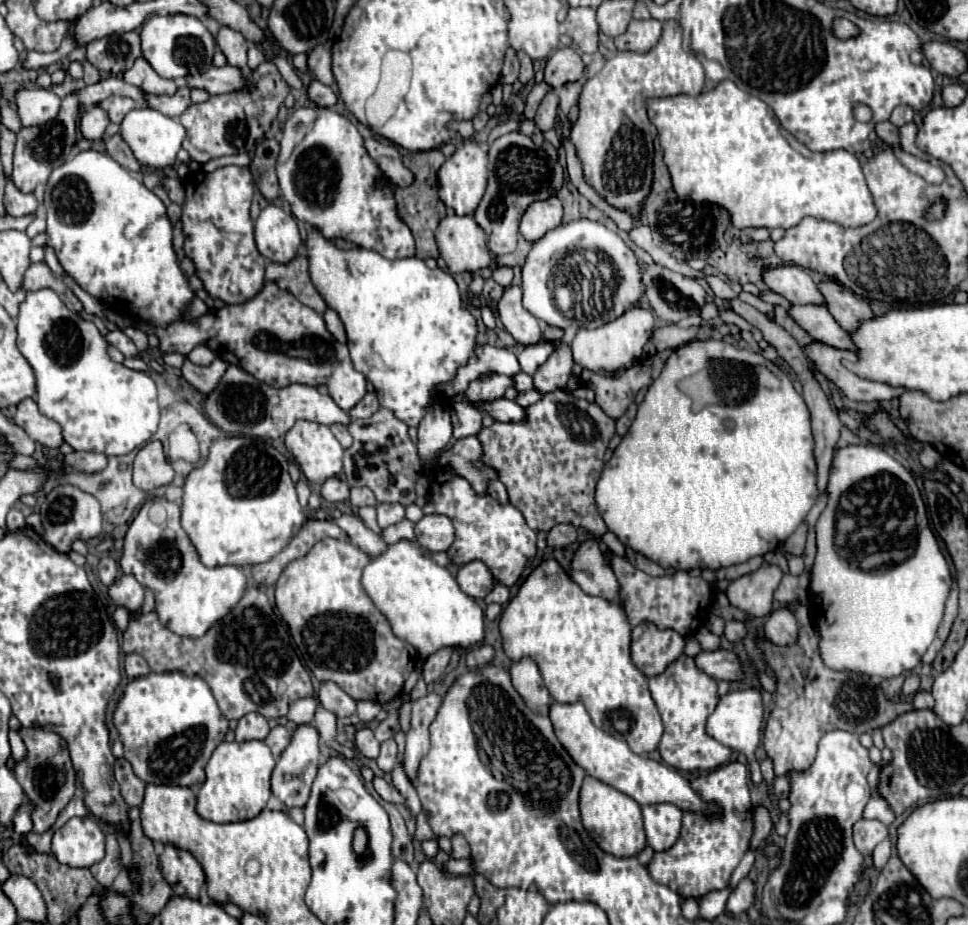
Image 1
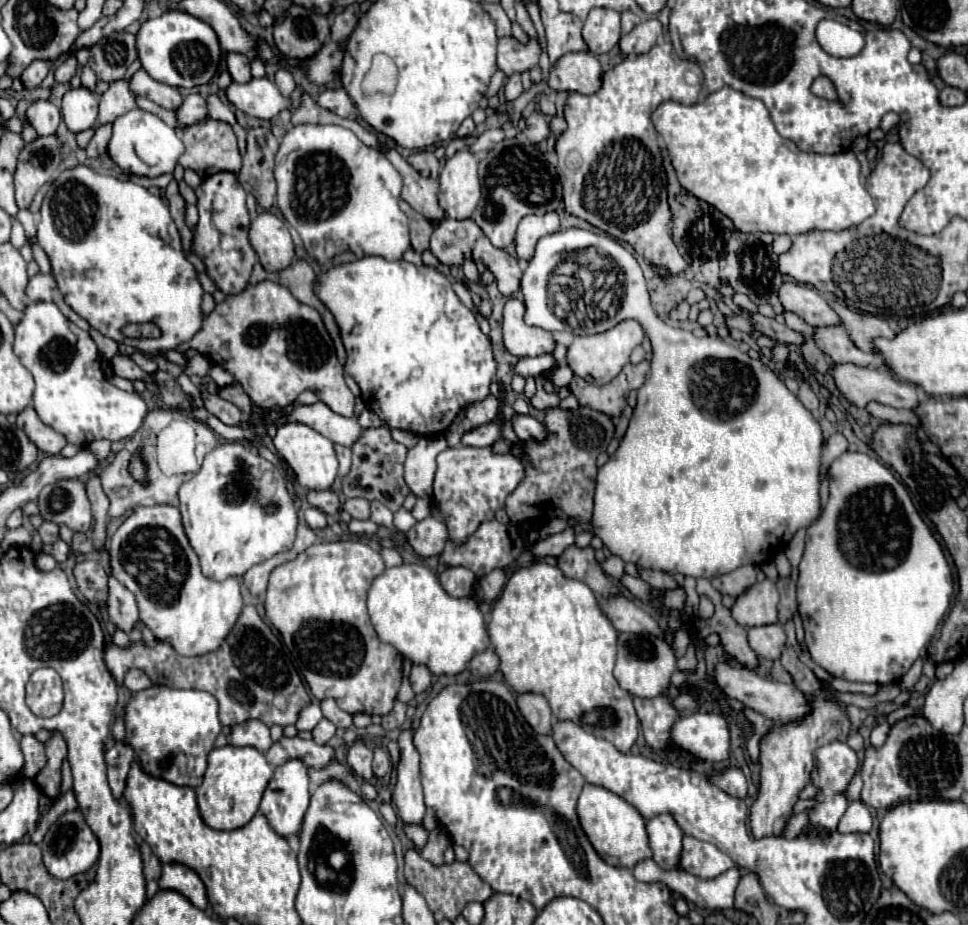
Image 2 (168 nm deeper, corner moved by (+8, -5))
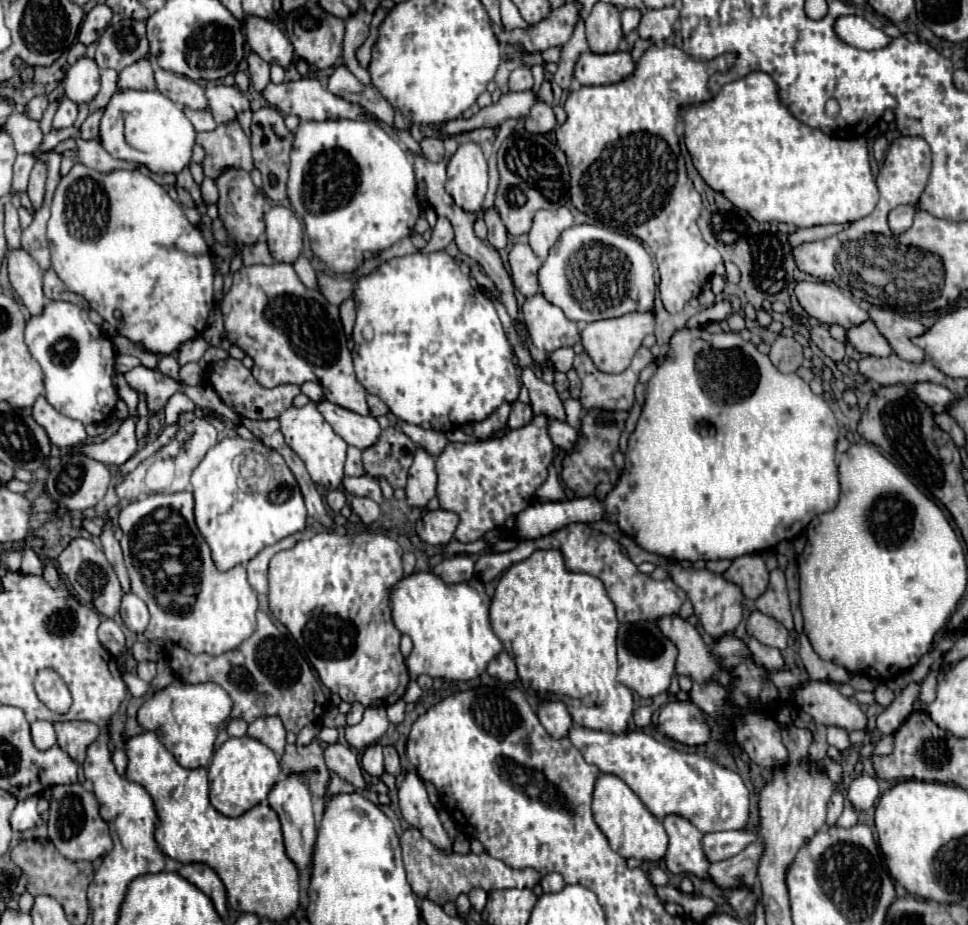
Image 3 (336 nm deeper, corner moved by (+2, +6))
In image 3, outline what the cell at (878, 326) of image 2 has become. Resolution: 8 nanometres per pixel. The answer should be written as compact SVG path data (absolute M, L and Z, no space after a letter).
M873 307L869 315L875 321L875 325L881 329L881 333L885 333L885 339L891 343L893 351L901 359L911 363L925 361L925 351L911 341L913 337L919 337L927 331L925 325L921 325L919 321L901 317L891 309L881 309L881 307Z

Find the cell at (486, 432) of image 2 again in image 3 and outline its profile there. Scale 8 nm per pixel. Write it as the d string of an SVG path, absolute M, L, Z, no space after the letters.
M515 401L511 403L511 415L509 415L509 429L521 429L531 421L531 405Z

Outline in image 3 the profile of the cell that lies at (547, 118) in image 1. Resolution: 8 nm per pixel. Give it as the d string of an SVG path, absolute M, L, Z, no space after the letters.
M543 101L535 103L531 113L525 117L525 129L529 129L531 133L549 133L555 125L557 121L553 109Z

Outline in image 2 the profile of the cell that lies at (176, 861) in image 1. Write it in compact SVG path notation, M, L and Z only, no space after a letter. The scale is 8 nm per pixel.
M163 864L161 866L161 876L159 876L159 888L161 890L175 890L183 894L187 900L191 900L197 908L207 906L207 896L205 896L205 884L201 878L187 866L183 864Z

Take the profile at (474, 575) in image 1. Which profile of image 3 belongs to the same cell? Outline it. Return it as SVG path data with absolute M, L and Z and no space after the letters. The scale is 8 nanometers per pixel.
M465 553L461 555L455 555L455 557L449 557L449 559L443 559L441 563L437 563L433 567L433 573L437 577L441 577L445 583L463 583L463 581L469 581L473 579L473 561L471 557L467 557Z

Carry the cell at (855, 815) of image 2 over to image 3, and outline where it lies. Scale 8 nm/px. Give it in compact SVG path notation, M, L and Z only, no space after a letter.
M845 805L841 817L835 821L835 827L853 827L857 823L857 811L851 805Z

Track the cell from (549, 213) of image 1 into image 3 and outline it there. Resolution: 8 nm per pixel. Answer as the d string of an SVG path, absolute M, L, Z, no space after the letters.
M567 207L557 211L545 211L545 209L537 211L533 219L533 227L529 231L529 245L533 253L537 253L541 261L545 261L549 249L555 245L559 235L571 225L573 225L573 215Z

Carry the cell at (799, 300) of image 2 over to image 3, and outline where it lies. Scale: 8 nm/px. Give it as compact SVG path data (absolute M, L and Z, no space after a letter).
M803 281L797 285L795 295L801 307L807 313L815 311L817 321L823 325L839 323L841 327L851 329L869 319L867 311L863 311L859 305L853 305L849 297L841 297L837 285L831 287L825 281Z

